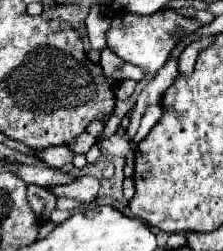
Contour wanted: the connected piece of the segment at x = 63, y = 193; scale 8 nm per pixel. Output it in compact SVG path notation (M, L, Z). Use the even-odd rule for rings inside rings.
M81 176L77 182L73 184L57 184L57 186L49 186L47 188L55 198L73 198L73 200L79 200L83 204L91 202L97 192L99 192L99 178L95 176Z

